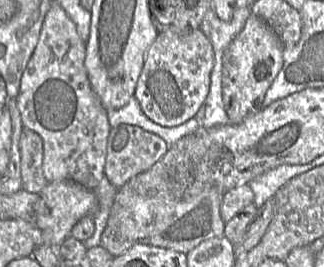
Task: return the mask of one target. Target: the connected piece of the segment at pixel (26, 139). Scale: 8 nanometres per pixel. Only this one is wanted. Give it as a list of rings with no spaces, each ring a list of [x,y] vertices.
[[[23,128],[19,140],[22,189],[39,193],[47,185],[43,174],[43,142],[34,131]]]

